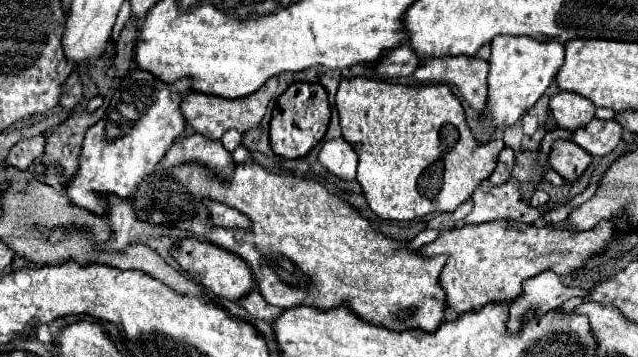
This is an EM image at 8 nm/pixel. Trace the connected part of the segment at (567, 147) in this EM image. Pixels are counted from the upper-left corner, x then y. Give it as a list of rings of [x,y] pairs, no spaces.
[[[557,140],[549,154],[549,166],[567,182],[575,182],[593,162],[593,156],[571,140]]]

